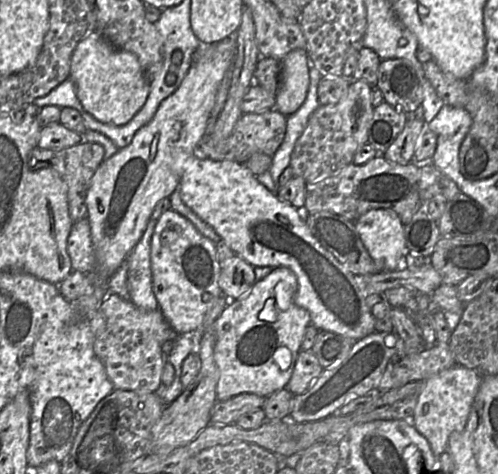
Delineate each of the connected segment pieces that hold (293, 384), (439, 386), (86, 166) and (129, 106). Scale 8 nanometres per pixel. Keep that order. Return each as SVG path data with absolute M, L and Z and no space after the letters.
M311 350L300 351L286 389L293 396L305 393L318 379L323 370L324 368Z
M456 364L428 378L423 384L411 422L429 442L436 456L446 451L450 435L465 427L482 381L482 375Z
M79 143L61 150L34 148L29 155L29 168L54 170L67 186L68 210L73 223L87 217L86 194L94 173L104 161L104 149L95 143Z
M97 32L91 33L76 46L68 79L74 82L77 98L84 110L97 121L115 126L128 123L143 107L150 91L137 57L114 48Z

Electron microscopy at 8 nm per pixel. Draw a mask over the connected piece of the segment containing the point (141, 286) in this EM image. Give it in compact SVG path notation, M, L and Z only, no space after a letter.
M151 219L141 239L128 257L127 286L129 300L143 310L158 309L152 287L151 238L158 219Z

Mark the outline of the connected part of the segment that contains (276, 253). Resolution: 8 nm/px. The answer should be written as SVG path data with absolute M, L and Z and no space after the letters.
M193 154L183 163L178 190L182 201L209 224L236 255L254 267L291 269L297 278L294 302L309 312L311 323L318 330L333 332L353 341L375 332L375 320L366 302L368 294L361 287L358 275L350 272L314 237L305 221L306 210L295 208L269 191L244 164L200 159Z

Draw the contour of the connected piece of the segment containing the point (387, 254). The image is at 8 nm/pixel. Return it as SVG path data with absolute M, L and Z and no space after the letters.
M371 209L355 221L356 230L381 271L395 271L406 253L405 225L390 209Z

